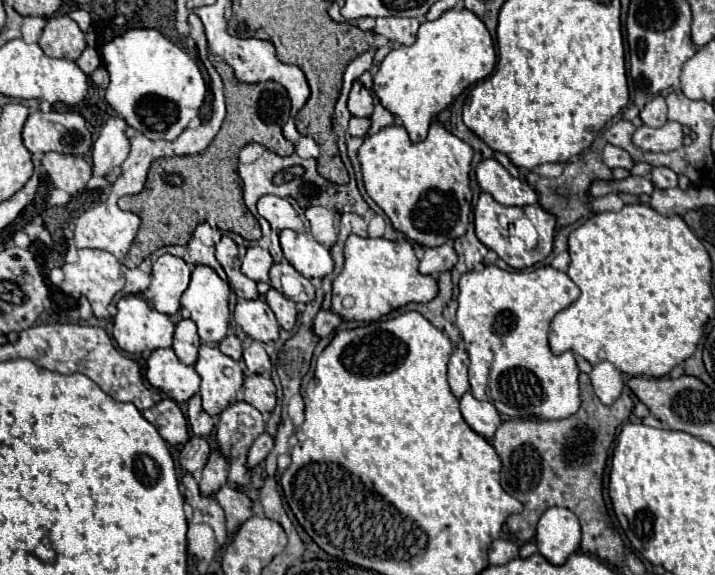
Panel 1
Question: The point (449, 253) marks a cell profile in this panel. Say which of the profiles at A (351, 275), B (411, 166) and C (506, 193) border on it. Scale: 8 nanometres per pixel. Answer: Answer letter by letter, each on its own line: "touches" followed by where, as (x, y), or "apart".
A: touches (424, 273)
B: touches (440, 245)
C: apart

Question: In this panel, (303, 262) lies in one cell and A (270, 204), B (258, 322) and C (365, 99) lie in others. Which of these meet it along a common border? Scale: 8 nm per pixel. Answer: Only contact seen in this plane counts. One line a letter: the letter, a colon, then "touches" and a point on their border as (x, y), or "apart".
A: touches (294, 229)
B: apart
C: apart

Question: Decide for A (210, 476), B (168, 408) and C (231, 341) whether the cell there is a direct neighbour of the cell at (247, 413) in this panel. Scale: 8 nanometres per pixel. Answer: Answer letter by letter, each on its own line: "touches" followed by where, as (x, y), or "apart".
A: touches (226, 459)
B: apart
C: apart

